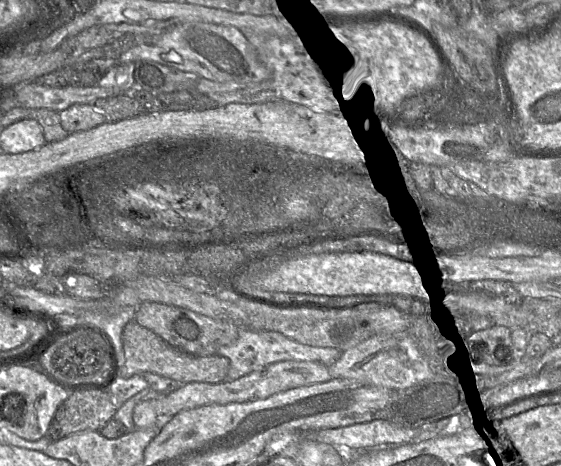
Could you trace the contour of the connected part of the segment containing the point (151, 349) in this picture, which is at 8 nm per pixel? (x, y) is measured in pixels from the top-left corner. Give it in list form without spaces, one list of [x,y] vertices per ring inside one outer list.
[[[134,319],[126,324],[122,333],[124,350],[124,364],[119,367],[118,358],[114,353],[115,379],[120,376],[129,378],[143,372],[155,373],[175,381],[185,383],[204,382],[219,383],[225,380],[229,370],[229,360],[223,356],[213,354],[195,356],[186,354],[166,342],[149,329],[139,325]]]

